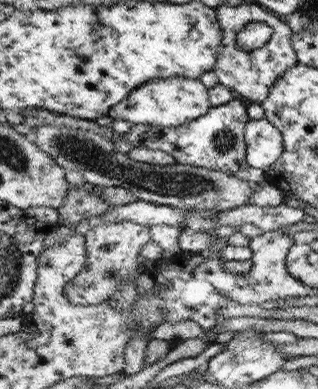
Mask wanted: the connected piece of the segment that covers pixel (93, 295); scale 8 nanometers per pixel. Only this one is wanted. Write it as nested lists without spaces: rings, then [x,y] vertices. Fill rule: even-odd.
[[[124,221],[124,222],[118,222],[118,223],[103,223],[102,225],[98,225],[94,228],[92,228],[85,239],[85,246],[87,251],[87,258],[85,266],[76,274],[76,277],[74,279],[71,279],[65,286],[64,286],[64,295],[67,296],[68,301],[72,303],[74,306],[94,306],[94,305],[100,305],[102,302],[106,301],[107,299],[118,299],[120,295],[120,287],[122,287],[122,281],[129,279],[135,280],[136,285],[136,279],[138,279],[139,271],[138,271],[138,257],[140,257],[140,251],[142,251],[142,247],[150,241],[150,234],[151,231],[148,231],[148,226],[138,223],[132,223],[131,221]]]

